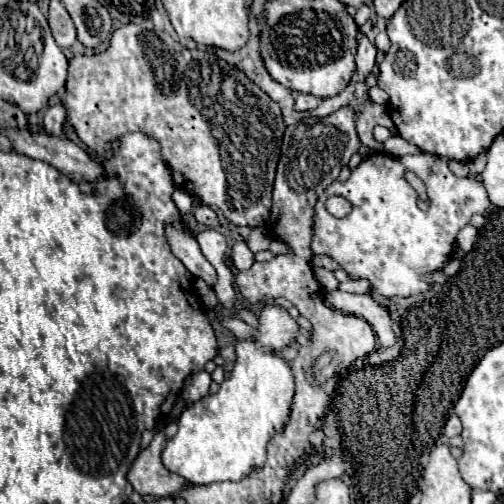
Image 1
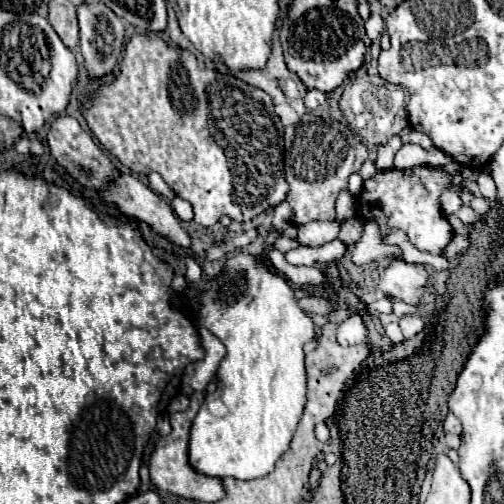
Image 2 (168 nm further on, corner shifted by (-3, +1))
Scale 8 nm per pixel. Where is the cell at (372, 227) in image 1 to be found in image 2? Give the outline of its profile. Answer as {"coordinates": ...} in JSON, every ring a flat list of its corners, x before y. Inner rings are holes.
{"coordinates":[[415,166,409,170,383,170,373,178,363,182,361,192,357,194,357,214,363,220,375,220,379,224,381,236,387,236,391,230,403,230,409,242,423,252,441,254,441,250,451,242,453,228,443,214,441,194,447,190,467,190,463,184,455,184,453,176,437,166]]}

